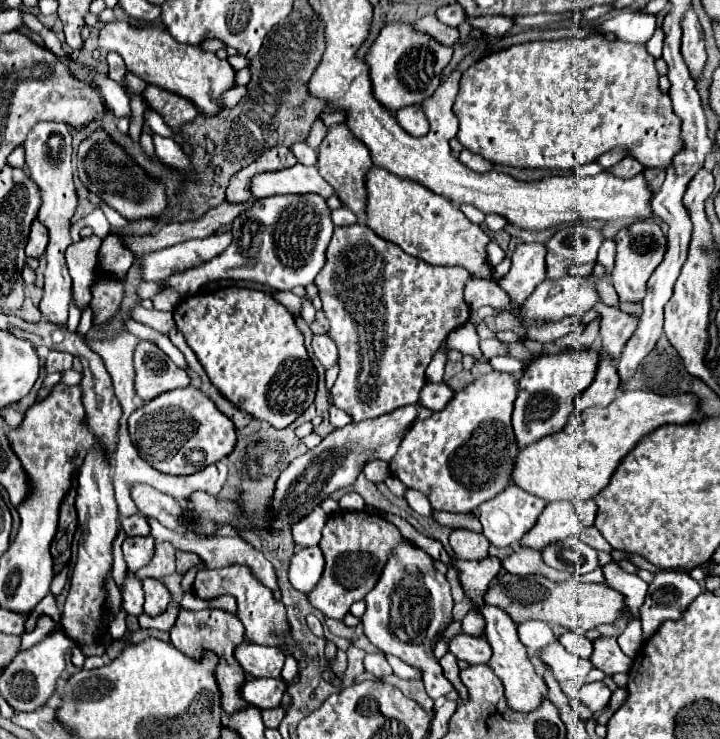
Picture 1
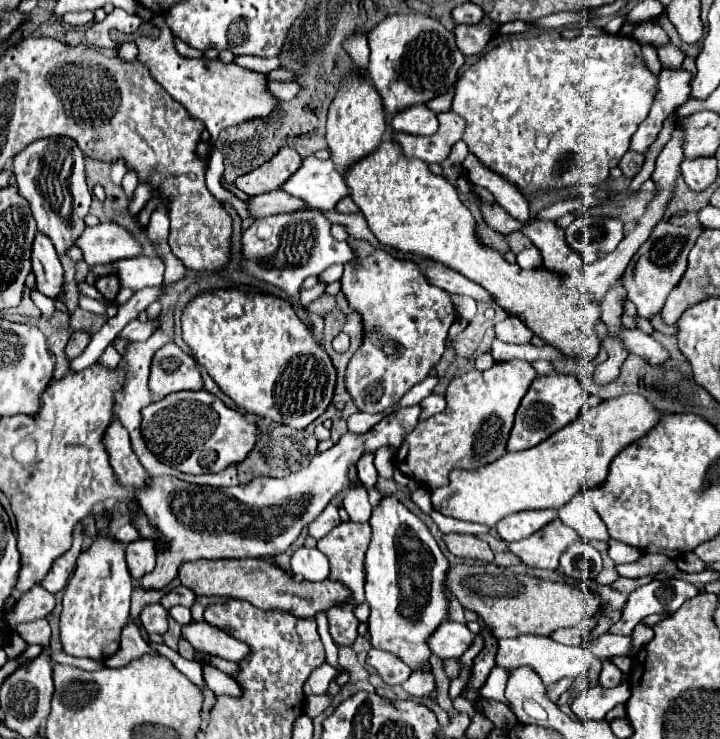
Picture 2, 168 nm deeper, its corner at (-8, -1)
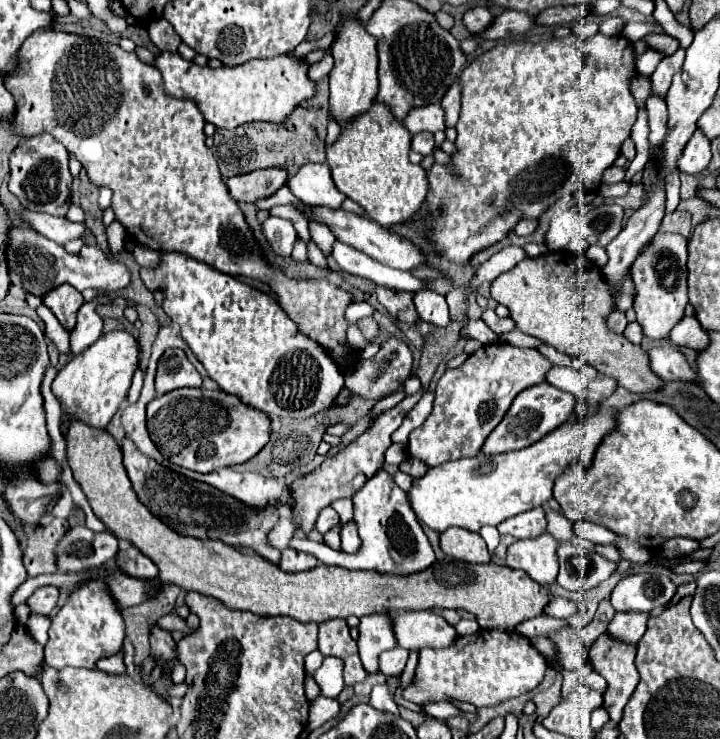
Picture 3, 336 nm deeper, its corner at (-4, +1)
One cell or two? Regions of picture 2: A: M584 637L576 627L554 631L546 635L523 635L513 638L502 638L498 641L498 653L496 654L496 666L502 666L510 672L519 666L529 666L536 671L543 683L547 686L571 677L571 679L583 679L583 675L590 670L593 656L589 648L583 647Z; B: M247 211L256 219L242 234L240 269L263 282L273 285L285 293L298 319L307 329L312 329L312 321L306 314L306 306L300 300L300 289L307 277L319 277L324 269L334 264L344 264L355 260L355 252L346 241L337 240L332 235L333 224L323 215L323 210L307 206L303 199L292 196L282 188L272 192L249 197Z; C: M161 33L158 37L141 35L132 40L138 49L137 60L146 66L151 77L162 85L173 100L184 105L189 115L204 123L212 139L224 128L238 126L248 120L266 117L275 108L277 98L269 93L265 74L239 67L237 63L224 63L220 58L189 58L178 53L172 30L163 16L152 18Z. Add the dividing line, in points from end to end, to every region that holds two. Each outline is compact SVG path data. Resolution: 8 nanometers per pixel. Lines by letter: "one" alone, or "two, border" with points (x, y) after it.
A: two, border (549, 636), (562, 643), (582, 646)
B: two, border (307, 207), (281, 212), (256, 219)
C: one

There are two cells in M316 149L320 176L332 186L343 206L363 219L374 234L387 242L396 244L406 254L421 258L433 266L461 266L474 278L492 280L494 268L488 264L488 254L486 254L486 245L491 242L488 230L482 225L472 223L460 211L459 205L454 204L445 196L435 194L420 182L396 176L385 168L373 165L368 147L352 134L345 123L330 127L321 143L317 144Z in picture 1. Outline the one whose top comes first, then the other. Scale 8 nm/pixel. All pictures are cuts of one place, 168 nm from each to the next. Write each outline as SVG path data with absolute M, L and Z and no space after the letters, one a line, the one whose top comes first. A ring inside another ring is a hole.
M339 123L333 125L328 129L326 136L324 136L321 143L317 144L317 167L320 176L332 186L336 196L340 198L343 206L346 206L351 212L354 212L360 219L365 217L365 210L367 207L367 193L366 193L366 178L368 170L372 169L373 163L371 160L370 150L364 145L361 140L358 140L347 124Z
M376 165L372 166L367 172L366 178L367 207L365 217L363 218L366 226L372 229L372 232L380 236L387 242L396 244L403 252L421 258L433 266L461 266L466 269L474 278L480 280L492 280L494 268L488 264L488 254L486 254L486 245L491 242L488 230L484 226L472 223L463 212L459 205L454 204L452 200L435 194L420 182L415 182L411 178L402 178L388 172L385 168Z

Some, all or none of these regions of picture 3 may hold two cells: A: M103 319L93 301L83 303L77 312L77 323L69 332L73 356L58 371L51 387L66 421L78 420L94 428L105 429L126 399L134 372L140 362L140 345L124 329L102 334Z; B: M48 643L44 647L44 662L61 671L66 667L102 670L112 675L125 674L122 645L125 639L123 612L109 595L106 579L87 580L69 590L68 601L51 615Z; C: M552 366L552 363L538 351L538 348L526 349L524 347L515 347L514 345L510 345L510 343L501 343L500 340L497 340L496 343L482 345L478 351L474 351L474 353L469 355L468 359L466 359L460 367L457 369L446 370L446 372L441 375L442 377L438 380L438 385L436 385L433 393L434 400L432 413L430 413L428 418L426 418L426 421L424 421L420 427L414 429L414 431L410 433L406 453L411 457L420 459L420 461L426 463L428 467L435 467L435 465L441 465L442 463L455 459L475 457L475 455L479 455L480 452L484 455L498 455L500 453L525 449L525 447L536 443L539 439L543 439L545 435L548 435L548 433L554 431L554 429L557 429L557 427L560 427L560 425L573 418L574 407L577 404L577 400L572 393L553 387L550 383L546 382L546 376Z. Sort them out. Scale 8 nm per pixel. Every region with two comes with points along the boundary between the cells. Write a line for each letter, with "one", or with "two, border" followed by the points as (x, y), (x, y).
A: two, border (102, 335), (89, 346), (73, 355)
B: two, border (121, 652), (101, 658), (96, 663), (97, 667)
C: two, border (545, 382), (529, 386), (514, 399), (506, 413), (483, 441), (480, 447), (481, 451)

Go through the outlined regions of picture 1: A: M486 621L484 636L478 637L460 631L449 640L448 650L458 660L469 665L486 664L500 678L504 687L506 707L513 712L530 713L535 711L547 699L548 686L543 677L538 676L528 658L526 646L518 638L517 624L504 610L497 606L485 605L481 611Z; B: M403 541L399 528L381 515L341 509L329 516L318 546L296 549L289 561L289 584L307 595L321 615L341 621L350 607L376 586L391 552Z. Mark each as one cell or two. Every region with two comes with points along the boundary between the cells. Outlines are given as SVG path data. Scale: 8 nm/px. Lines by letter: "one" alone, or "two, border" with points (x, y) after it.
A: two, border (485, 636), (491, 650), (486, 663)
B: two, border (319, 546), (324, 561), (323, 570), (317, 583), (307, 595)

